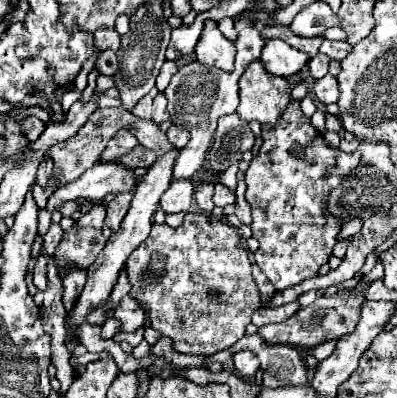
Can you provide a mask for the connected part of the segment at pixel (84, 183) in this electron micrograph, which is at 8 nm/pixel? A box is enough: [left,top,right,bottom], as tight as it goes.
[46,163,136,211]

